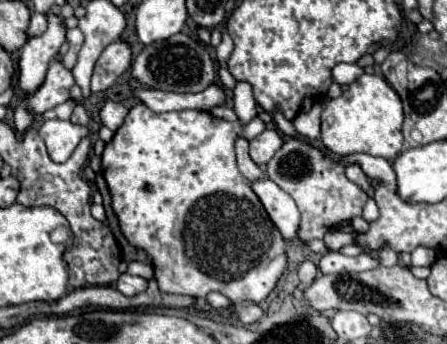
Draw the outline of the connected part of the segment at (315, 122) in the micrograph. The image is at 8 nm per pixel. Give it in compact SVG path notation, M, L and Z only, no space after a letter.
M315 99L313 107L309 113L299 113L293 119L293 127L299 135L309 137L309 139L319 139L319 123L321 123L321 111L323 111L323 99Z

